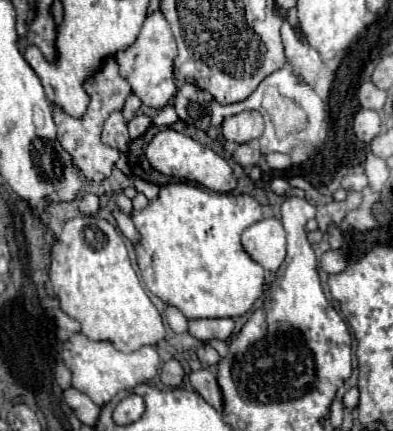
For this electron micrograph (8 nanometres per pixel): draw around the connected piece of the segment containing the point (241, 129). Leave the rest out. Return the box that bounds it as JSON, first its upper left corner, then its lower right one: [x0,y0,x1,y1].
[223,110,263,144]

